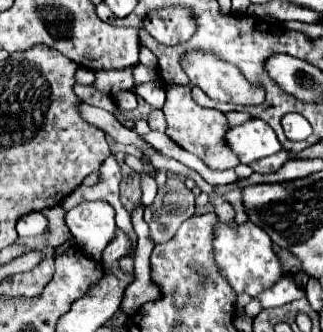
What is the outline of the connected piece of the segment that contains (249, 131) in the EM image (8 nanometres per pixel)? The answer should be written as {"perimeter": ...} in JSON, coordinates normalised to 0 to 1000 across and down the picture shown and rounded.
{"perimeter":[[[777,358],[703,401],[703,437],[734,461],[746,491],[777,491],[870,455],[851,395],[814,358]]]}

